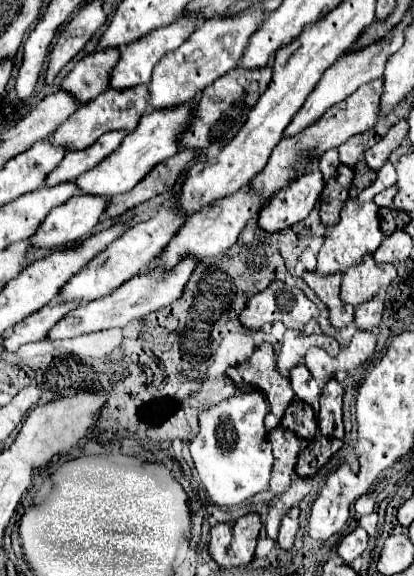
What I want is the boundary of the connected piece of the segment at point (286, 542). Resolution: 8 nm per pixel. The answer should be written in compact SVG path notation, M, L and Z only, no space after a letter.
M299 506L291 508L283 522L281 522L281 530L279 530L279 548L283 550L291 550L293 548L293 542L295 542L295 536L297 536L297 530L299 530Z

